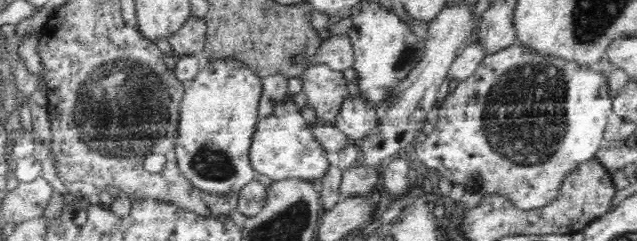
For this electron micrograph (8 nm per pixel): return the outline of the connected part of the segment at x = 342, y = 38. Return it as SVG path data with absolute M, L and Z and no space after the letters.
M333 33L324 39L319 50L308 60L310 66L325 64L333 70L342 72L353 69L355 66L355 49L348 34L336 35Z

